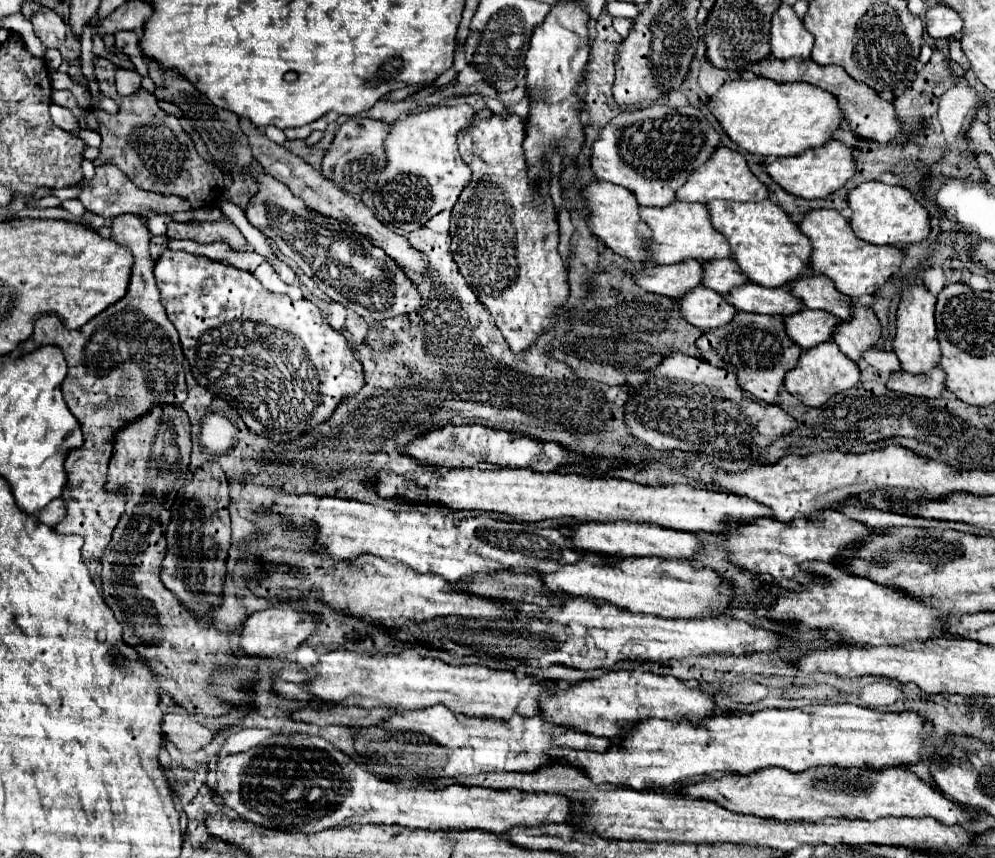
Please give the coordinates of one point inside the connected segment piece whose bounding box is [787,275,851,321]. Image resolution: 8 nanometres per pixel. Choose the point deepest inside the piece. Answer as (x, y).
(818, 292)

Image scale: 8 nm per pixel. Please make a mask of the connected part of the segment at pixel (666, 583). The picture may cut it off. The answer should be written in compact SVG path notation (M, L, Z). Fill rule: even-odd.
M589 553L583 555L579 563L563 565L555 573L537 577L551 593L567 593L585 599L589 597L595 601L607 601L631 613L651 613L671 619L717 617L731 599L729 585L715 571L691 567L689 561L669 561L659 557L611 559L599 553Z

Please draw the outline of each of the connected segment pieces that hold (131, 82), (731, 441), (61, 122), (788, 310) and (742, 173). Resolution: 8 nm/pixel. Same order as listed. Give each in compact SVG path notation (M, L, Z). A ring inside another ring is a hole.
M117 69L115 87L119 95L133 95L141 89L141 75L135 69Z
M675 353L665 357L655 369L651 371L631 371L625 379L627 387L627 401L625 401L625 425L627 433L649 443L653 449L669 451L669 449L681 449L687 453L703 453L713 459L747 459L761 455L777 437L793 431L797 427L797 421L785 413L779 405L763 403L747 391L741 389L737 383L737 375L731 371L723 371L717 367L711 367L705 361L699 361L695 357Z
M51 103L51 107L49 107L49 113L51 113L51 119L53 119L53 123L55 123L57 127L65 129L65 131L73 131L73 129L77 129L77 127L79 127L79 123L75 121L73 113L71 113L69 109L65 109L65 107L59 107L59 105Z
M745 283L735 287L727 295L723 295L727 303L731 303L737 311L747 313L767 313L767 315L793 315L801 309L801 301L795 299L785 287L759 287L755 283Z
M723 145L715 149L715 155L699 167L699 171L693 171L687 177L687 183L679 187L675 193L679 201L695 201L695 203L709 203L713 199L727 199L727 201L765 201L769 197L767 187L749 171L745 159Z

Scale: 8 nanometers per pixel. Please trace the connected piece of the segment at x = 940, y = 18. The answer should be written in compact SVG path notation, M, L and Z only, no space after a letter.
M937 3L935 7L927 9L925 25L927 25L929 37L933 37L933 39L947 39L947 37L953 37L957 31L961 31L963 19L959 17L957 11Z

